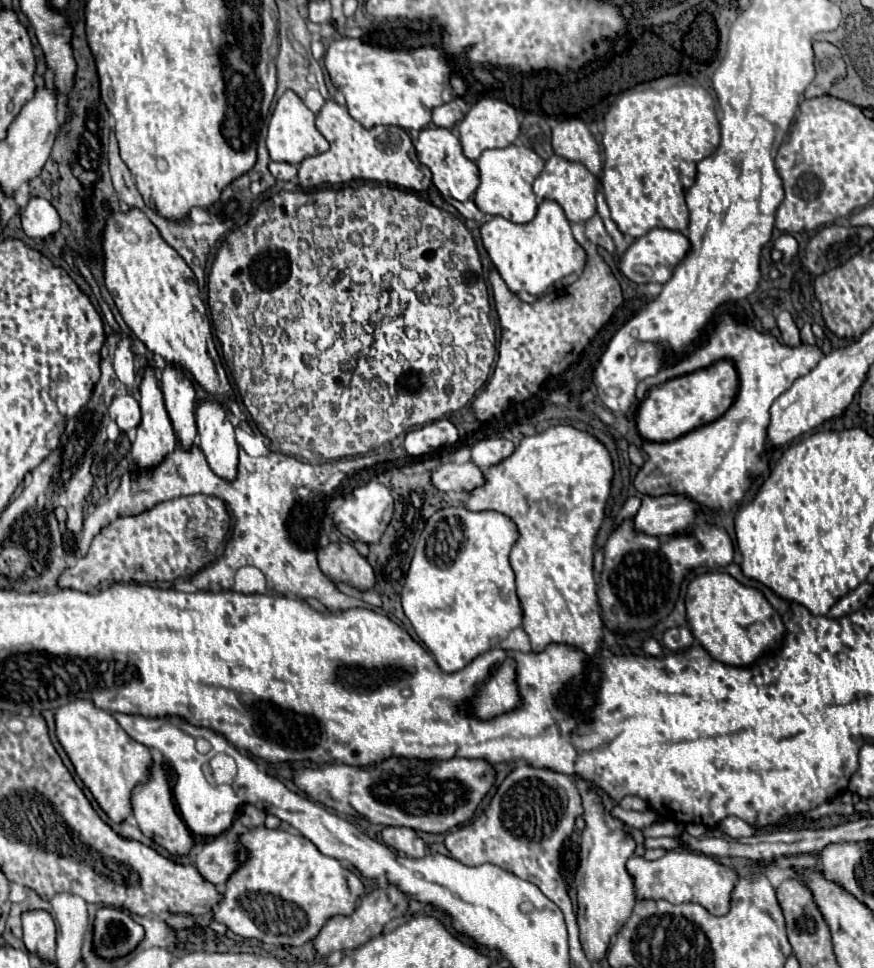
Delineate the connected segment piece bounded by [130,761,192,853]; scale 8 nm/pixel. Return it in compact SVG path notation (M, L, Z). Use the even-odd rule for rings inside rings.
M152 761L148 771L150 771L148 781L136 785L132 791L132 799L130 799L132 801L132 813L138 821L138 827L146 837L150 837L154 843L162 845L168 853L188 853L192 847L192 833L174 809L172 793L170 793L166 775L162 771L162 765L158 761Z

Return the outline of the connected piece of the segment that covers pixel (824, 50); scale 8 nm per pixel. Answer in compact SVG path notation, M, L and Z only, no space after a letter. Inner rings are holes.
M814 43L814 65L816 65L816 79L810 83L810 87L806 89L804 97L812 99L812 97L820 97L826 95L826 91L830 89L830 85L834 83L834 79L840 75L846 75L846 65L842 59L842 53L838 47L834 47L832 43Z

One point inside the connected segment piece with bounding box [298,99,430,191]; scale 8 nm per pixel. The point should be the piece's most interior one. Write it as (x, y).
(382, 153)

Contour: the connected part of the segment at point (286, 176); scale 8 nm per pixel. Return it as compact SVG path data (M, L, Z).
M270 161L270 163L268 163L268 169L270 169L270 173L272 173L276 179L282 179L282 181L290 181L290 179L296 177L296 167L290 165L290 163Z

